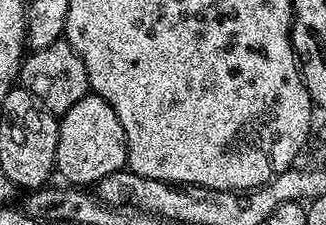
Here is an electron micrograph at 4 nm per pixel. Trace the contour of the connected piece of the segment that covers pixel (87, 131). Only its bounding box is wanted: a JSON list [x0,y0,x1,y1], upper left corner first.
[56,96,128,186]

